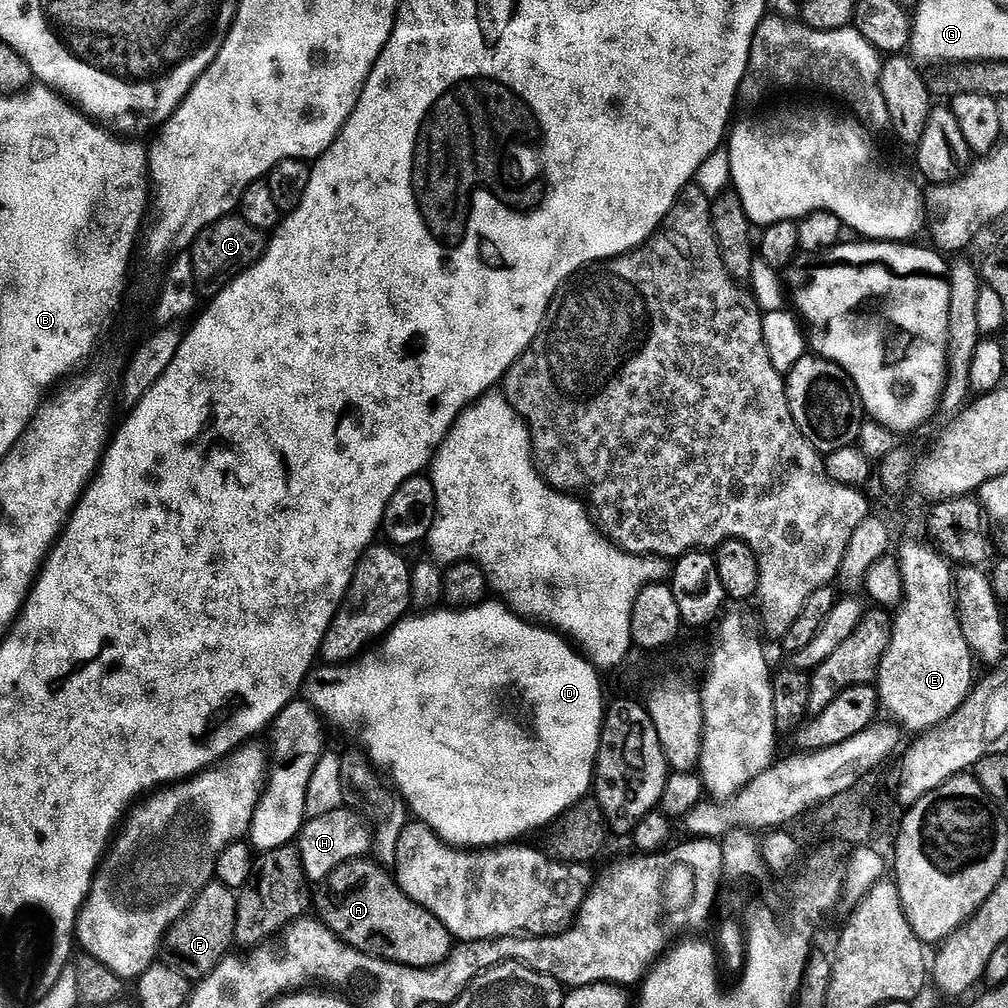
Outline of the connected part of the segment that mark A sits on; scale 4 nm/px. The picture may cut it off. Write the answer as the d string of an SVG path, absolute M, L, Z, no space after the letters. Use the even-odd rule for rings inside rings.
M371 858L350 860L329 874L327 878L318 884L314 892L314 912L322 923L332 931L339 940L347 942L351 948L356 948L367 956L377 956L379 960L389 960L402 966L411 968L432 968L440 964L445 957L451 955L454 950L454 938L418 902L411 900L408 895L396 883L393 873L384 868L379 868Z

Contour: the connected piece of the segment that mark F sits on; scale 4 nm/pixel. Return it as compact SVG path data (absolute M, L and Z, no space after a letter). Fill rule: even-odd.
M219 882L207 884L198 898L172 924L162 945L163 963L191 982L199 982L219 966L236 944L237 893Z

